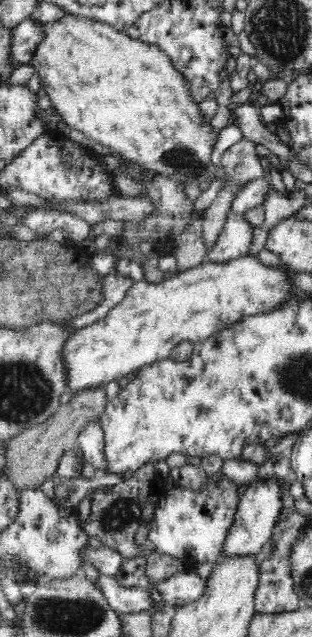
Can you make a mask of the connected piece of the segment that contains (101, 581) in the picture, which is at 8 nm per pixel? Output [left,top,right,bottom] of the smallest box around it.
[97,574,159,615]

